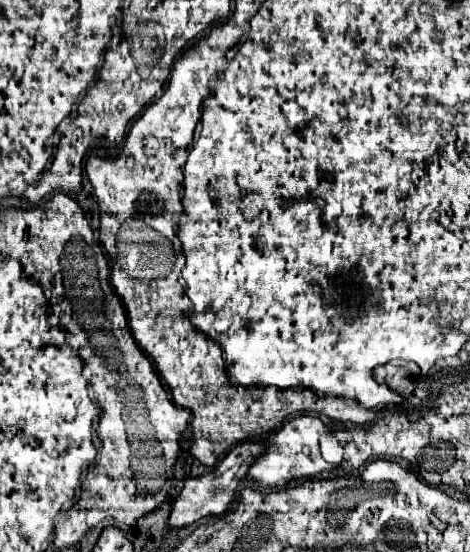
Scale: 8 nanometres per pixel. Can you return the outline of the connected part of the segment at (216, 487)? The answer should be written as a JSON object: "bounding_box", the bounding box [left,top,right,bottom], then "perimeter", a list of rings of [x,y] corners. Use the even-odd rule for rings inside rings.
{"bounding_box":[167,443,263,529],"perimeter":[[[243,443],[237,445],[235,449],[231,449],[227,453],[227,457],[217,465],[217,469],[209,475],[203,477],[189,477],[185,481],[185,487],[181,489],[181,493],[175,499],[175,505],[171,505],[171,515],[167,521],[169,529],[179,529],[185,525],[191,525],[193,521],[205,519],[205,517],[213,517],[213,515],[221,515],[229,509],[235,489],[239,485],[239,481],[245,477],[249,465],[251,465],[251,457],[257,457],[259,451],[263,451],[257,443]]]}

